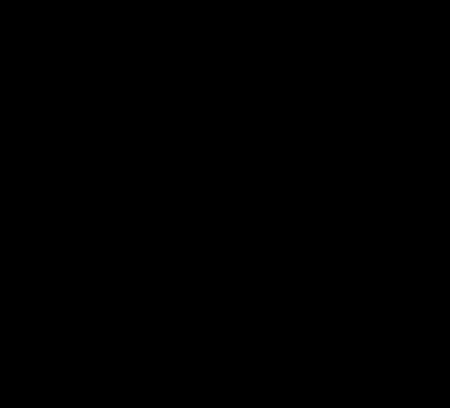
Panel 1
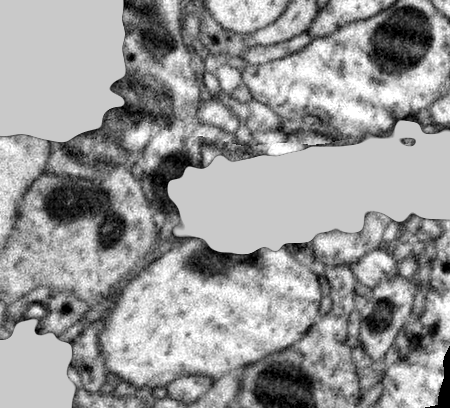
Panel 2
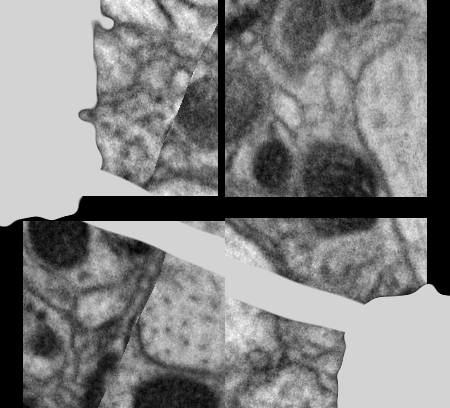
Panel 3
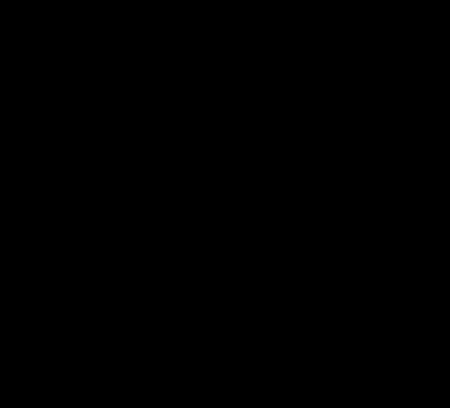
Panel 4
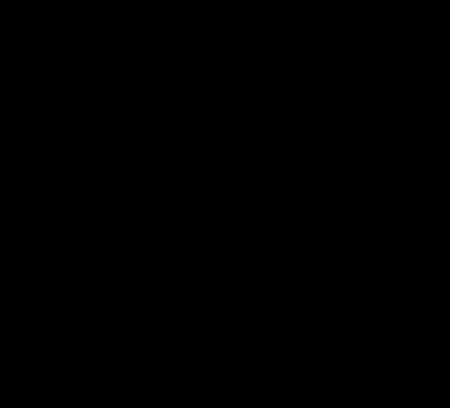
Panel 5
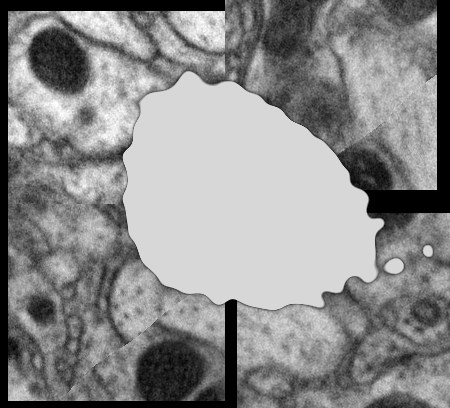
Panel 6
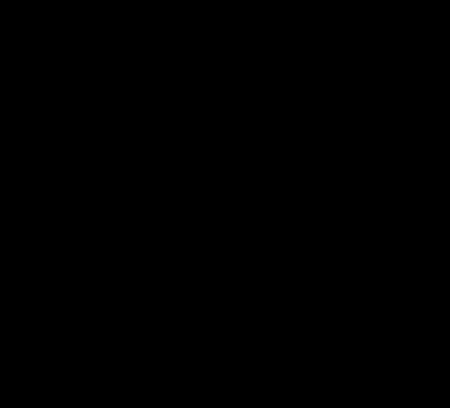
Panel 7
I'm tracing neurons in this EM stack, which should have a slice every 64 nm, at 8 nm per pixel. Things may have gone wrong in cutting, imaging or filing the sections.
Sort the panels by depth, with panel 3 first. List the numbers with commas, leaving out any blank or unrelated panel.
3, 6, 2

